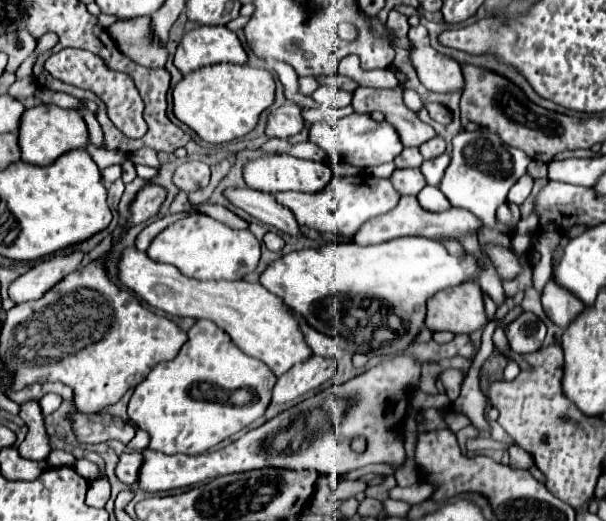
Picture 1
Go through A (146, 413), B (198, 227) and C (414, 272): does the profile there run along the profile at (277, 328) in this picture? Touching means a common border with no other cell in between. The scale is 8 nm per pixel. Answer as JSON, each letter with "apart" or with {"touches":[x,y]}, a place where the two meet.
{"A":{"touches":[238,347]},"B":{"touches":[187,276]},"C":{"touches":[280,298]}}

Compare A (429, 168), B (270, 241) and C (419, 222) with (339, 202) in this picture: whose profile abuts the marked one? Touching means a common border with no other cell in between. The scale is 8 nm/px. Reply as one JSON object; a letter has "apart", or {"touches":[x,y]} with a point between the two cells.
{"A":"apart","B":"apart","C":{"touches":[377,216]}}

